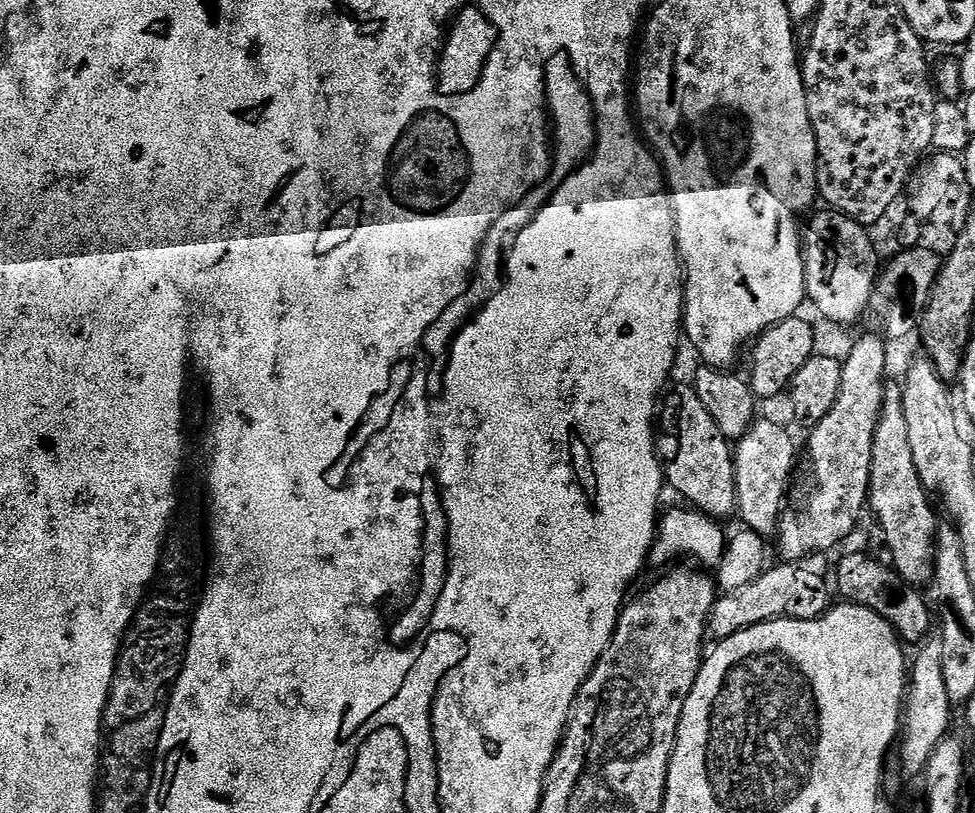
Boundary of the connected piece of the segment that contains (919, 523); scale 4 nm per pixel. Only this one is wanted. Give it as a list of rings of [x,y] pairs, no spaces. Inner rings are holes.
[[[889,383],[884,390],[884,405],[874,430],[874,446],[870,458],[868,504],[876,515],[888,552],[892,555],[891,567],[913,586],[927,585],[936,570],[936,530],[938,519],[928,501],[929,489],[920,481],[910,451],[910,433],[906,427],[906,410],[902,406],[904,393],[899,383]]]

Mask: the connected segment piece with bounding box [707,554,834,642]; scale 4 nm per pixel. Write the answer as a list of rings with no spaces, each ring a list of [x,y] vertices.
[[[813,554],[806,560],[779,562],[773,568],[771,565],[761,572],[754,582],[750,582],[750,586],[723,593],[712,608],[707,635],[719,642],[738,634],[742,628],[758,626],[771,620],[817,620],[828,611],[834,600],[829,577],[828,580],[824,577],[824,564],[820,560],[823,559]]]

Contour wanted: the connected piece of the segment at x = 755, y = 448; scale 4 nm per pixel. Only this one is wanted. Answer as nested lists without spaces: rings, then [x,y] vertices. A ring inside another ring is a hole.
[[[757,419],[747,434],[735,441],[734,459],[736,511],[739,519],[744,519],[743,527],[765,538],[775,537],[790,496],[792,467],[796,464],[796,444],[791,434],[772,420]]]

